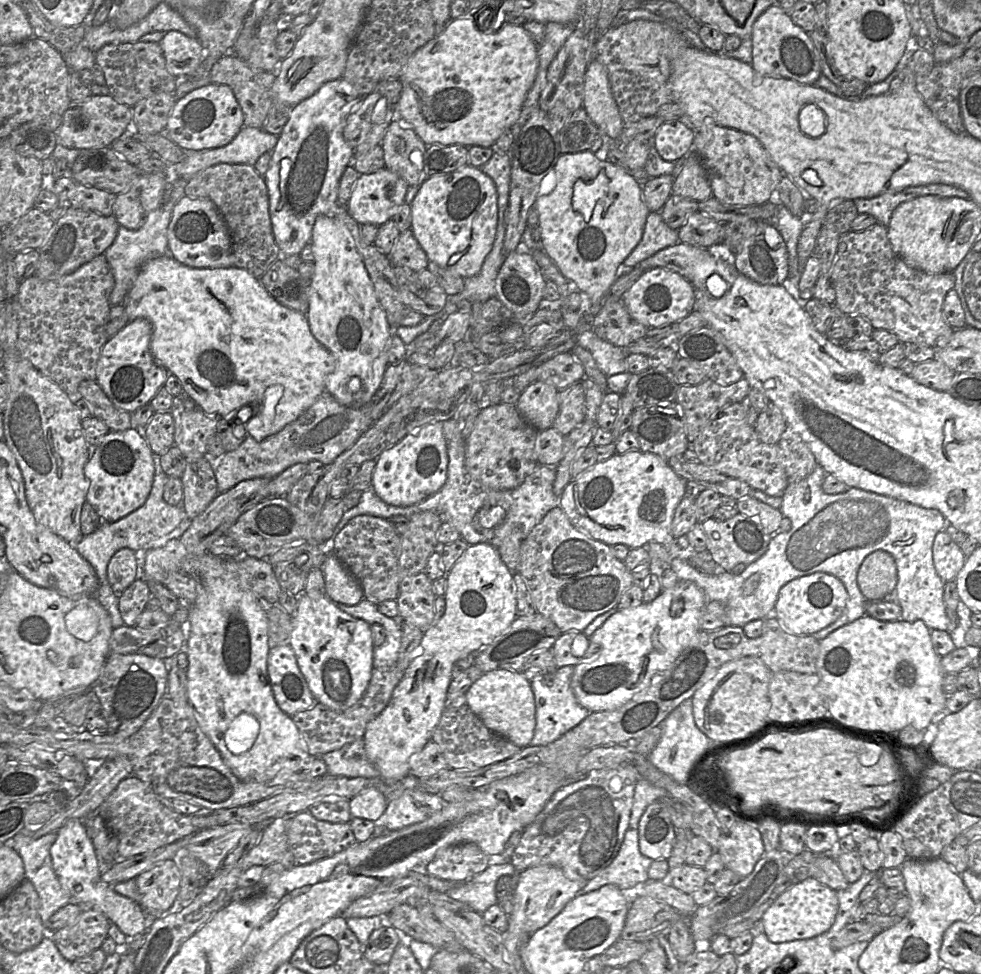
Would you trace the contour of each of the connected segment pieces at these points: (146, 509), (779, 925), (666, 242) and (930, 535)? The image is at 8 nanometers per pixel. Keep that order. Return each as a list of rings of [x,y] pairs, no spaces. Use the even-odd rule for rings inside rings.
[[[164,472],[155,473],[151,491],[142,506],[118,521],[102,521],[94,532],[82,536],[77,543],[71,543],[94,568],[99,582],[94,596],[109,613],[114,629],[125,625],[125,623],[119,610],[119,596],[112,590],[107,579],[107,567],[111,557],[121,548],[148,551],[165,545],[173,538],[174,530],[187,518],[181,505],[172,506],[165,502],[163,493],[167,479],[168,475]]]
[[[814,877],[807,878],[787,889],[774,900],[761,919],[762,932],[773,943],[813,938],[831,928],[837,912],[837,892]]]
[[[650,212],[645,223],[642,238],[624,260],[623,266],[634,268],[644,259],[678,242],[678,230],[668,227],[663,221],[660,212]]]
[[[817,464],[809,476],[788,484],[778,510],[783,517],[791,521],[791,529],[788,532],[777,531],[773,534],[766,552],[758,560],[748,564],[742,573],[735,575],[731,572],[720,571],[710,575],[699,571],[689,561],[672,558],[670,567],[678,580],[695,584],[703,592],[707,602],[719,601],[723,603],[726,609],[725,626],[742,628],[750,621],[771,616],[780,589],[789,581],[816,572],[833,575],[843,583],[847,591],[847,602],[842,614],[832,624],[812,635],[816,640],[821,641],[836,629],[866,614],[867,604],[872,601],[867,601],[861,593],[857,584],[857,573],[866,556],[876,550],[885,550],[893,556],[897,566],[898,580],[895,600],[902,609],[900,619],[908,622],[922,620],[930,630],[952,632],[952,621],[946,614],[944,603],[945,581],[936,572],[932,553],[936,534],[945,530],[948,525],[945,516],[937,509],[923,508],[860,488],[849,488],[838,494],[826,494],[822,490],[825,477],[825,470]]]

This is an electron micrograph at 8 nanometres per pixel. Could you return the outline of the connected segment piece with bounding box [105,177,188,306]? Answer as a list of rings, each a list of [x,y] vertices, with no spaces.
[[[178,177],[171,185],[168,184],[168,200],[149,215],[146,223],[140,229],[130,230],[120,226],[113,244],[105,251],[105,256],[114,276],[114,288],[110,295],[112,306],[122,304],[127,299],[129,291],[146,263],[161,256],[171,256],[167,230],[174,206],[185,196],[187,183],[185,179]]]

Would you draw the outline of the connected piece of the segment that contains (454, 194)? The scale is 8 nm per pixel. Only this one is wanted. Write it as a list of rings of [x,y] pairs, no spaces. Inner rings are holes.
[[[468,163],[453,172],[429,176],[420,185],[411,203],[411,213],[410,230],[425,251],[429,262],[455,271],[464,279],[479,273],[486,256],[493,247],[498,222],[497,190],[488,175],[480,168]]]

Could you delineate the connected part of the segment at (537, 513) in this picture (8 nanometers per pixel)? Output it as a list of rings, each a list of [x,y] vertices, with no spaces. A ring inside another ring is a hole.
[[[452,418],[442,422],[442,425],[449,459],[447,479],[442,488],[424,500],[406,507],[387,504],[377,496],[372,488],[365,490],[362,492],[359,503],[343,514],[331,537],[336,537],[348,521],[358,515],[371,515],[384,519],[403,515],[409,518],[415,513],[432,511],[440,516],[442,522],[452,524],[459,531],[461,539],[469,545],[486,542],[497,548],[514,529],[519,529],[526,538],[551,509],[559,507],[560,497],[553,491],[553,483],[556,478],[554,466],[538,464],[523,483],[514,489],[482,489],[466,473],[466,440],[461,434],[460,423],[457,419]]]

